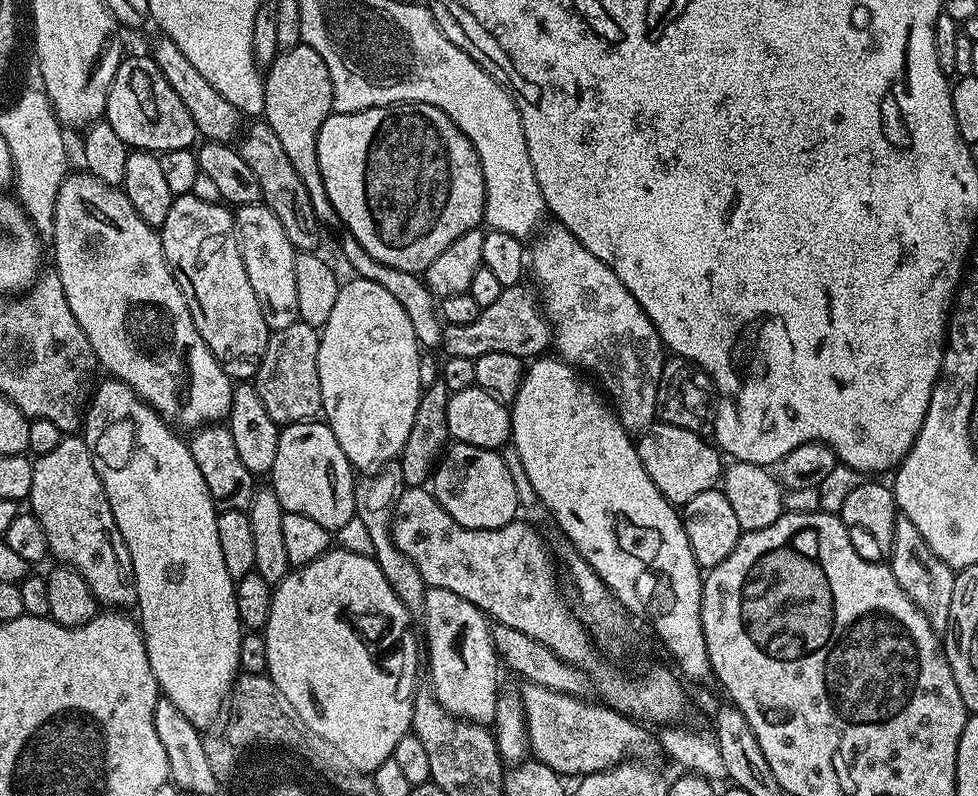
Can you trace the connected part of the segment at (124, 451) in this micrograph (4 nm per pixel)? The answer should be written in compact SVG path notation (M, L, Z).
M104 378L95 385L92 398L88 402L84 413L82 435L88 449L92 451L94 470L98 470L98 478L106 490L106 498L114 510L114 518L126 546L130 550L130 562L134 566L134 578L136 579L136 604L140 608L138 623L140 631L144 634L146 654L150 658L150 670L154 670L156 685L160 687L163 699L174 702L186 718L195 728L208 730L207 728L220 716L220 707L225 707L241 671L240 659L238 658L238 646L242 635L242 625L238 618L238 606L236 605L236 586L226 574L226 561L222 558L222 546L218 543L218 522L216 517L218 509L212 500L212 495L206 490L206 478L202 478L202 470L198 470L198 462L194 462L194 454L190 454L188 440L177 429L167 424L152 407L138 395L129 384L115 378Z

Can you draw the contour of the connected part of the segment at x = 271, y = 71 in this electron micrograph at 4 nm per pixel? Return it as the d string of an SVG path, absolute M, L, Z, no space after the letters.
M301 42L293 48L283 49L269 64L264 76L263 111L263 119L274 130L274 134L278 134L278 142L282 142L286 158L290 158L294 170L298 170L298 178L302 178L310 194L310 202L314 202L314 214L321 225L328 226L337 217L322 182L322 170L318 170L318 130L322 130L322 122L326 122L334 109L330 70L326 70L326 62L322 62L322 54L318 54L318 50Z

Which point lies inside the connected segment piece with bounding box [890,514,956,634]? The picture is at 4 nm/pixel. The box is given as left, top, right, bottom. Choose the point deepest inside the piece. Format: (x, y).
(928, 581)

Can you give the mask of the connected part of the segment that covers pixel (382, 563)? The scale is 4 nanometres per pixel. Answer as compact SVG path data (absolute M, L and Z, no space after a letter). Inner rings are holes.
M392 462L373 471L371 475L364 478L364 481L356 484L355 519L361 520L370 533L370 542L374 542L372 556L378 562L378 570L382 570L382 574L386 574L386 582L390 582L390 590L394 590L394 594L398 594L402 606L406 606L406 610L412 617L420 618L423 617L426 610L428 583L418 572L418 566L414 566L414 562L410 562L410 558L406 558L406 554L402 554L402 550L398 550L392 537L394 510L398 506L398 498L402 498L405 487L399 463Z

